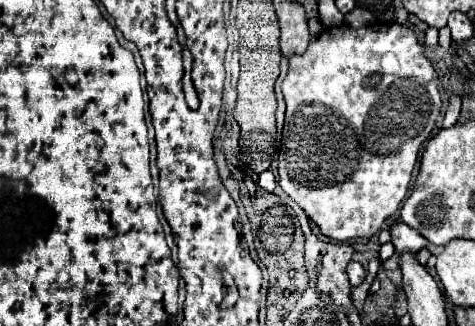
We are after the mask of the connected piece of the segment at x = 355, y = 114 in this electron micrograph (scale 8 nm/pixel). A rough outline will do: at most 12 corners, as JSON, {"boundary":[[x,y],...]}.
{"boundary":[[415,31],[289,59],[279,185],[325,237],[399,209],[443,107]]}

